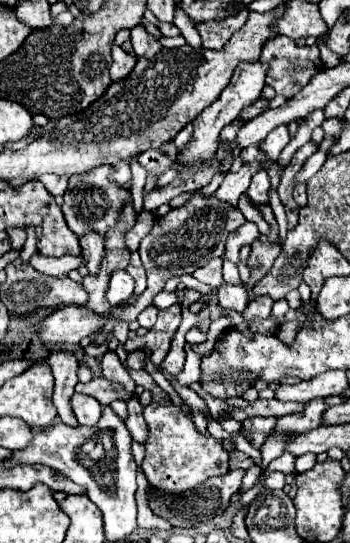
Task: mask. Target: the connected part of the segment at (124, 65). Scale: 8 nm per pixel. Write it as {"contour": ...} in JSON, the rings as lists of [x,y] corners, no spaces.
{"contour":[[[112,42],[112,66],[110,66],[112,80],[122,80],[122,76],[128,76],[134,64],[136,56],[130,56],[126,50],[122,50],[118,44]]]}

